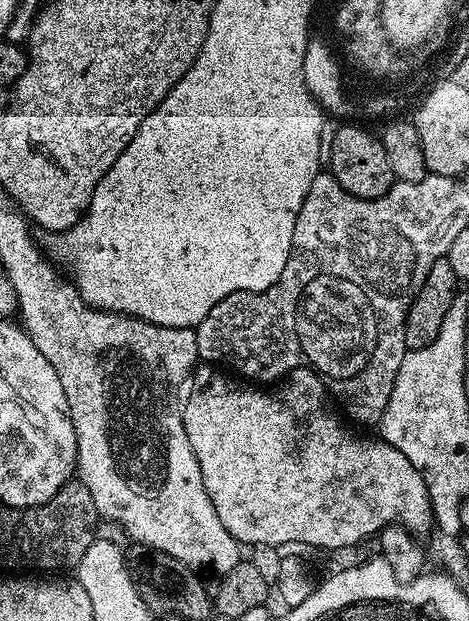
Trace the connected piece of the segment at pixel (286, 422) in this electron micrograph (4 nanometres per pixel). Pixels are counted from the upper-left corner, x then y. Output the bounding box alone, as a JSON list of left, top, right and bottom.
[180,365,434,552]

